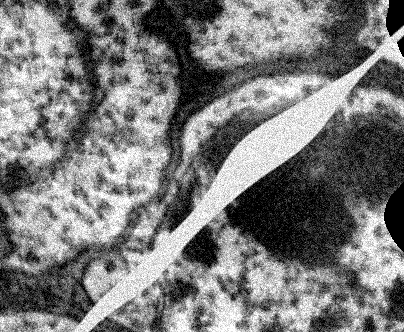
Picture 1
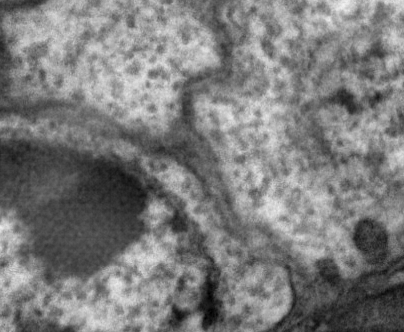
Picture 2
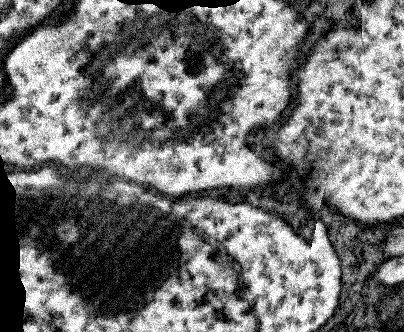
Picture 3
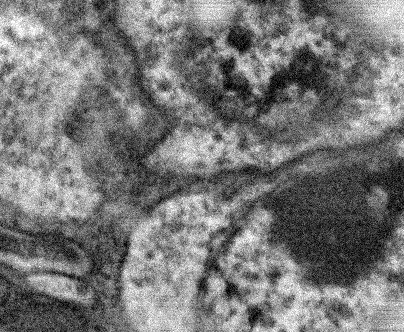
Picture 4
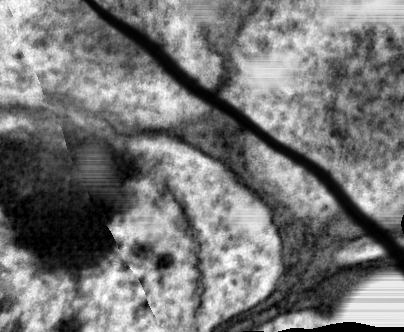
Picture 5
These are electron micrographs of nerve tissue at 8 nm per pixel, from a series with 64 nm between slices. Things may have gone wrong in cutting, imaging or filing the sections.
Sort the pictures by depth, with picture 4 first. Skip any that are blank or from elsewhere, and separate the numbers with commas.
4, 3, 5, 2, 1

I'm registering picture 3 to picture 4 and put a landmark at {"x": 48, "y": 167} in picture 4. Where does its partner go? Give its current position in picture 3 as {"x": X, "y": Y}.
{"x": 399, "y": 151}

